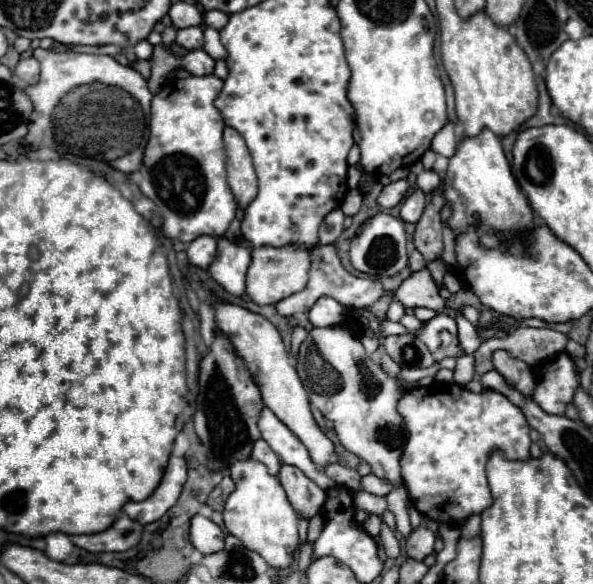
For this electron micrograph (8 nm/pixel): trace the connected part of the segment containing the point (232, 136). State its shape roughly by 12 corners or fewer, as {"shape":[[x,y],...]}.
{"shape":[[225,126],[227,182],[245,208],[257,176],[243,136]]}

